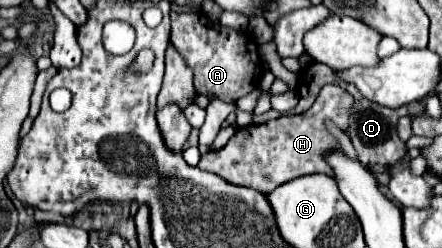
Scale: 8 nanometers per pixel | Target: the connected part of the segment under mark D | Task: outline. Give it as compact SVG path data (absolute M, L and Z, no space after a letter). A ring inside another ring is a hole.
M343 83L345 91L351 93L357 101L355 101L355 111L353 115L349 117L349 129L347 129L347 135L351 137L351 143L357 151L357 157L359 161L365 165L365 167L375 167L375 165L381 165L381 167L391 167L393 163L397 163L401 157L405 157L407 153L407 145L399 139L397 135L397 121L399 117L403 115L415 115L415 113L425 113L425 103L423 101L413 101L411 105L407 107L401 107L401 109L387 109L387 107L379 107L377 103L371 103L367 99L361 97L361 93L357 91L357 87L353 87L351 83Z

